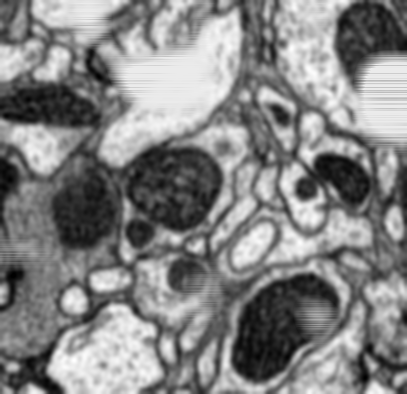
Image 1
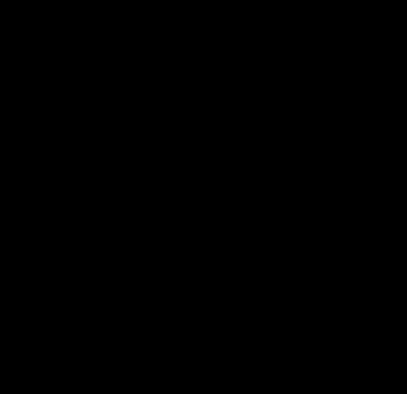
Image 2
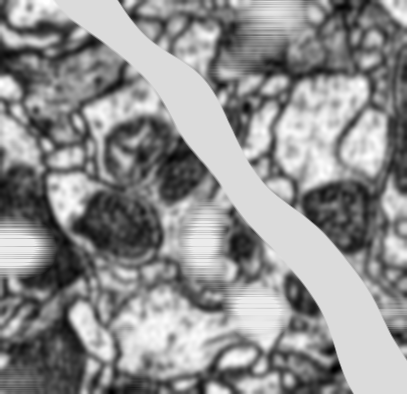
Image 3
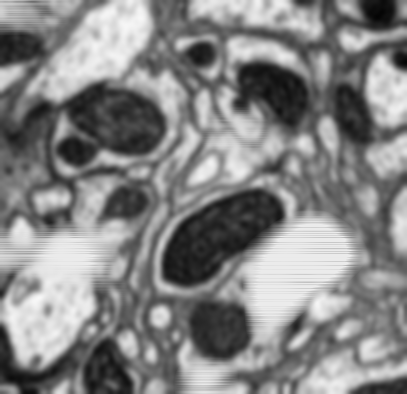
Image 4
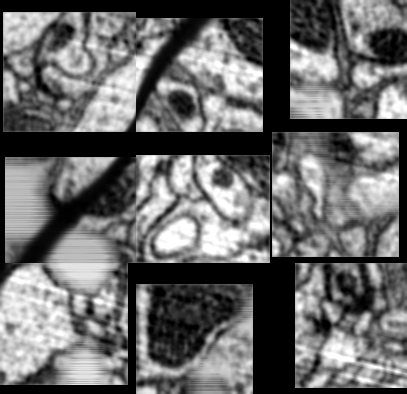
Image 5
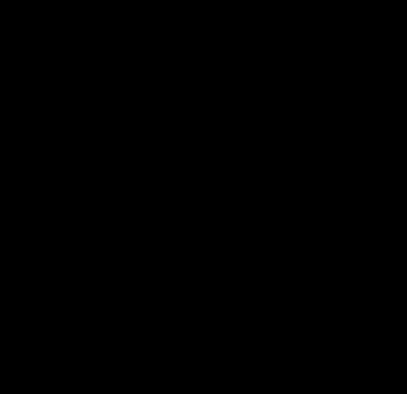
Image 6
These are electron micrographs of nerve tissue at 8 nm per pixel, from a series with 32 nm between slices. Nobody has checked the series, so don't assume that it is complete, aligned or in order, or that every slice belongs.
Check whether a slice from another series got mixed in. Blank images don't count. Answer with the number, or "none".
3

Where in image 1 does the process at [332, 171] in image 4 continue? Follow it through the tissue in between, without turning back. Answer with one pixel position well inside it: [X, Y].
[394, 225]

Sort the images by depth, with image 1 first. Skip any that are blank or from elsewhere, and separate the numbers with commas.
1, 5, 4

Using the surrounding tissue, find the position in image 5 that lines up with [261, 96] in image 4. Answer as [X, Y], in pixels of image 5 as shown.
[245, 170]

